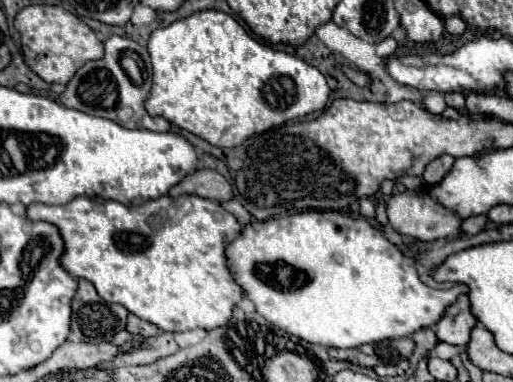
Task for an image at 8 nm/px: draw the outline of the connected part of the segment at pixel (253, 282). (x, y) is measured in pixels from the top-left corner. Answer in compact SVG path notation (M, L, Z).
M310 209L286 218L250 222L226 248L226 256L234 280L256 304L260 316L300 340L328 348L360 348L362 344L412 336L418 328L438 324L446 308L460 294L468 294L464 284L450 290L428 288L420 282L414 262L390 244L378 228L362 216L352 218L341 211Z

